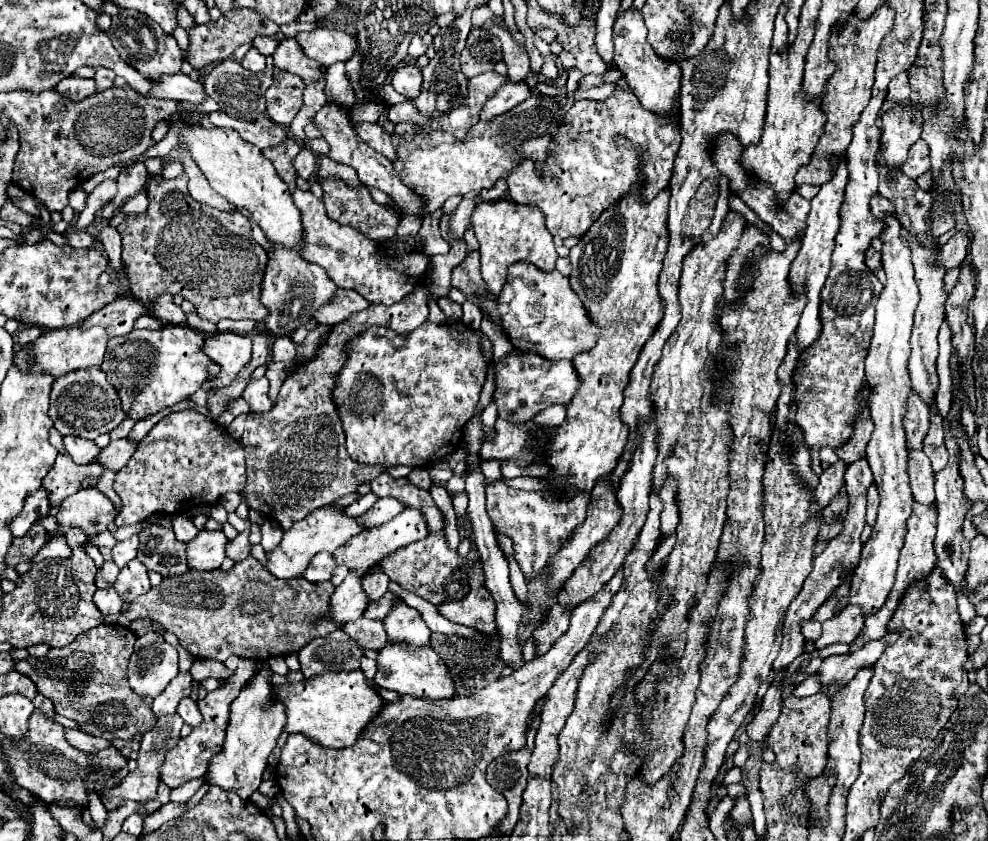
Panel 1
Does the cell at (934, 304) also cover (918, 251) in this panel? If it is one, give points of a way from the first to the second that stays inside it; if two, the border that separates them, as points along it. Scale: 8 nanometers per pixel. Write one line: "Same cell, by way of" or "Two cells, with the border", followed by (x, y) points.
Same cell, by way of (926, 278)

